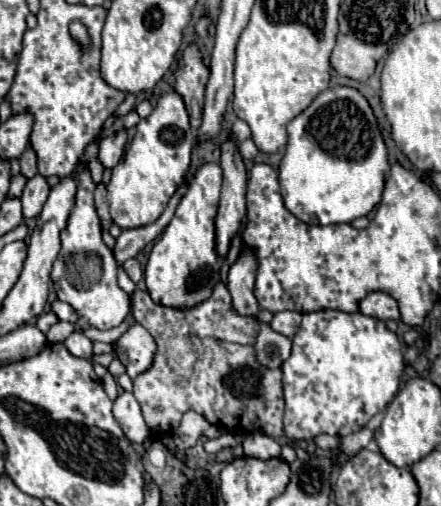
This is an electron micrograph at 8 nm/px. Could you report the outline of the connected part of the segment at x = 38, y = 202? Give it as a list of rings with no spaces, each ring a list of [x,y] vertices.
[[[36,174],[34,178],[28,180],[24,192],[22,192],[22,212],[24,212],[24,218],[34,218],[40,214],[46,198],[50,194],[50,186],[46,182],[44,176]]]

